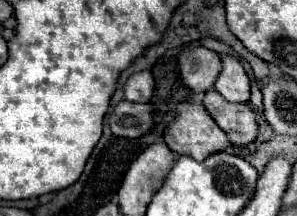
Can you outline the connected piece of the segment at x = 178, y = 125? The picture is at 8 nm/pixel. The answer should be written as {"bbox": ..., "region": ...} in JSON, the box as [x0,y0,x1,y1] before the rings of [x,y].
{"bbox":[164,102,230,162],"region":[[[184,102],[178,106],[176,120],[168,126],[164,136],[168,148],[180,156],[192,156],[202,162],[214,152],[224,152],[230,144],[228,136],[210,118],[202,104]]]}

